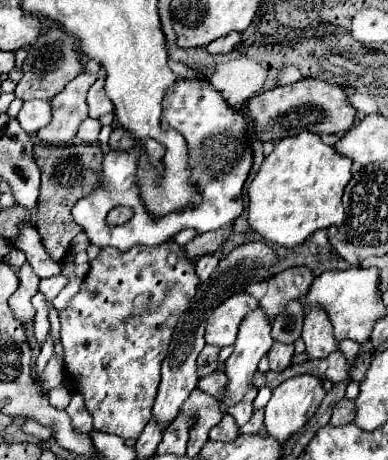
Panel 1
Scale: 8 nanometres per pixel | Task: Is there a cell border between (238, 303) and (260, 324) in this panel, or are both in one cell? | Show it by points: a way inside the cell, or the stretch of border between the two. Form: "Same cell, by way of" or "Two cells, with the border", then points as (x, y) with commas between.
Two cells, with the border (234, 345), (243, 318), (245, 318), (245, 316), (251, 310), (254, 310), (258, 305)

